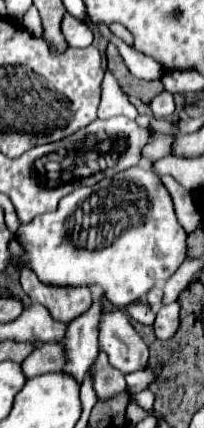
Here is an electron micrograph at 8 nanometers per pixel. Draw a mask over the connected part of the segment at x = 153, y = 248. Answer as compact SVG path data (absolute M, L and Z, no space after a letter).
M132 167L124 173L120 173L120 181L112 179L112 183L108 187L100 187L100 185L94 185L94 187L80 187L76 191L72 191L70 195L66 195L60 205L58 205L58 211L54 213L44 213L44 215L38 215L34 217L30 223L26 225L20 225L20 229L16 231L16 241L20 241L20 245L26 249L26 257L22 259L22 265L26 263L38 277L40 281L48 283L48 285L58 285L58 287L64 287L64 285L98 285L104 289L106 293L106 299L116 305L116 307L126 307L134 301L140 301L140 297L144 297L154 285L156 281L164 281L168 279L170 275L176 273L176 269L182 265L182 261L186 259L186 231L184 227L176 221L176 213L174 213L174 205L172 205L172 199L170 199L170 193L166 191L166 187L162 185L160 177L154 173L154 171L144 171L140 167Z

